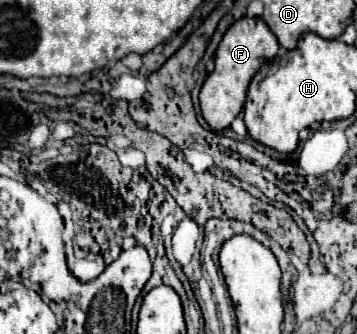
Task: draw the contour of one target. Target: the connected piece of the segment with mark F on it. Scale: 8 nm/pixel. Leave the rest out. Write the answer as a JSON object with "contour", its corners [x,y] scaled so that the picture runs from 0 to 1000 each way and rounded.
{"contour":[[[678,51],[639,81],[599,165],[605,201],[583,225],[560,272],[560,338],[571,362],[588,374],[588,386],[622,392],[644,380],[655,350],[678,332],[700,237],[734,201],[739,183],[773,171],[779,141],[784,135],[773,123],[773,105],[751,87],[751,75],[728,51]]]}

